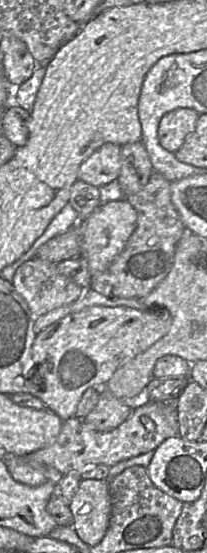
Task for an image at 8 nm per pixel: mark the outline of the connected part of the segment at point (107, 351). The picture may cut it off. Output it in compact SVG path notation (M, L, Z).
M91 306L85 308L76 313L70 313L64 318L54 322L53 324L47 326L43 330L37 332L35 340L32 344L28 360L23 365L22 375L28 381L33 380L36 385L40 386L40 391L38 395L33 395L40 399L44 404L44 408L49 409L56 413L62 421L74 417L77 404L84 393L90 387L103 387L107 381L112 377L113 373L124 363L133 359L138 354L147 350L156 341L167 334L171 327L172 318L170 313L164 308L154 308L148 310L138 310L130 307L105 307L105 306Z

